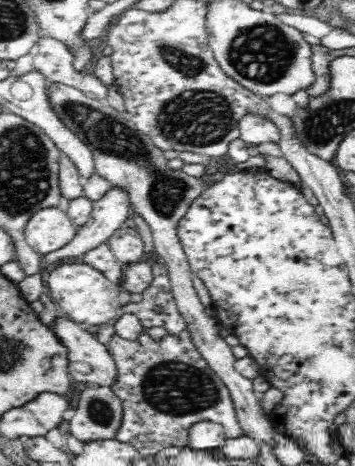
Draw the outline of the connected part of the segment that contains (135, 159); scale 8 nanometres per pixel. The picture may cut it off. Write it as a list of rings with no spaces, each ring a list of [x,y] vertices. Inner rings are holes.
[[[52,82],[49,86],[50,103],[54,107],[54,111],[60,115],[60,119],[64,121],[66,127],[70,128],[76,136],[84,144],[88,145],[93,152],[93,158],[95,161],[95,172],[98,175],[110,180],[112,186],[124,187],[128,191],[128,198],[130,200],[132,212],[139,212],[144,220],[149,224],[153,232],[154,248],[156,255],[159,256],[162,264],[167,268],[169,279],[171,282],[171,291],[175,303],[181,316],[183,317],[185,327],[187,328],[188,334],[191,337],[192,344],[196,347],[196,350],[207,360],[212,370],[218,373],[218,376],[224,381],[224,384],[229,388],[236,412],[237,419],[239,420],[240,426],[244,434],[261,441],[266,441],[274,446],[273,436],[276,434],[276,430],[273,428],[270,420],[265,420],[260,413],[260,405],[256,399],[256,393],[252,387],[252,381],[244,378],[241,374],[235,371],[234,363],[237,359],[232,353],[232,348],[224,337],[220,335],[221,324],[218,322],[216,317],[212,317],[210,314],[206,314],[206,308],[200,300],[200,296],[196,291],[196,288],[192,285],[192,278],[194,274],[190,269],[190,263],[186,258],[186,253],[183,250],[182,243],[180,242],[177,230],[174,228],[174,223],[178,222],[188,210],[190,203],[198,198],[203,192],[200,182],[203,178],[194,178],[188,176],[180,171],[171,171],[168,169],[168,161],[162,155],[162,151],[158,148],[149,136],[146,136],[143,132],[137,130],[130,122],[128,114],[120,114],[114,108],[110,107],[105,101],[90,99],[84,96],[83,92],[76,88],[58,84]]]

